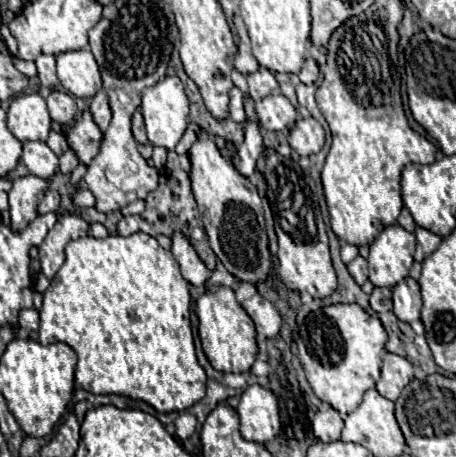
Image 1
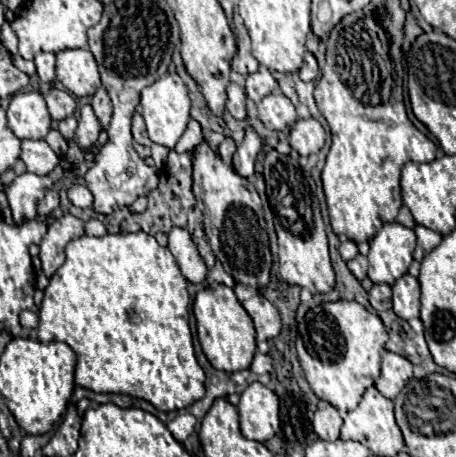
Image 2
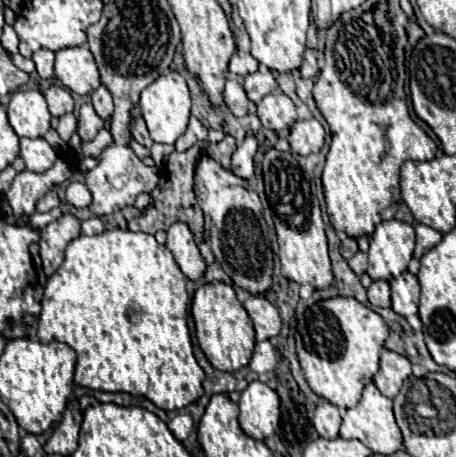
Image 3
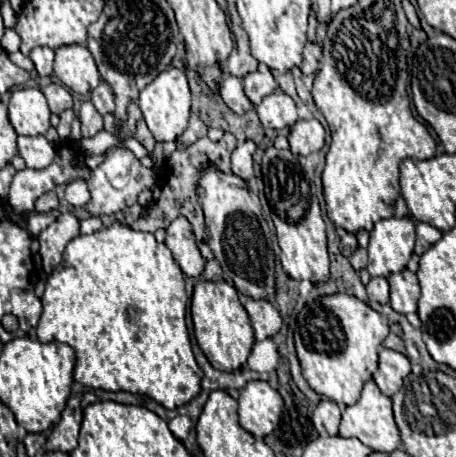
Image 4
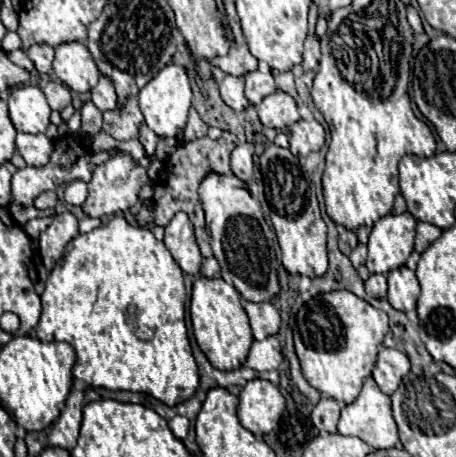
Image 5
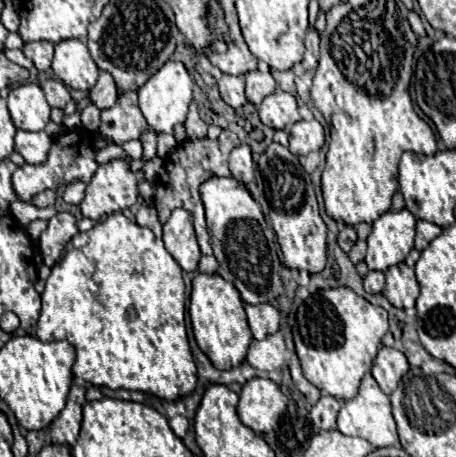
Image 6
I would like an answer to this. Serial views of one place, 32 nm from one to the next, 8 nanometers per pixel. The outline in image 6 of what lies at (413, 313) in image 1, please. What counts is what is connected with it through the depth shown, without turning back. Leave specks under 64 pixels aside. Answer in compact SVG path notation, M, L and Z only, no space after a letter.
M402 262L402 264L390 266L384 274L386 274L386 286L382 294L388 298L388 302L394 304L396 308L412 308L420 294L414 268Z

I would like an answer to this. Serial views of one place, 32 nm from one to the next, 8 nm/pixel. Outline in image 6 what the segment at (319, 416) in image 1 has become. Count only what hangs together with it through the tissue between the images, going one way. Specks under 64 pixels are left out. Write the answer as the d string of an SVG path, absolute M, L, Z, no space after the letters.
M322 394L320 400L314 404L314 408L310 410L314 426L320 428L320 430L336 428L338 410L340 410L340 402L334 396L330 396L330 394Z

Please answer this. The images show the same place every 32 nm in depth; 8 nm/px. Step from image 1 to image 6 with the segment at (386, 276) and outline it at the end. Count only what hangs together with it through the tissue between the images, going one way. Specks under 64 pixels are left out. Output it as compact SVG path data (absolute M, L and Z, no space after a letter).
M406 208L384 212L368 234L368 252L364 258L368 268L384 272L392 264L404 262L414 246L414 230L416 218Z

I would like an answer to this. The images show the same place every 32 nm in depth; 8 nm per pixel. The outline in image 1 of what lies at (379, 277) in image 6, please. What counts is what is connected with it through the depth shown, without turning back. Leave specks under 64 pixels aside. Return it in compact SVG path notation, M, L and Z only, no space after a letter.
M374 288L370 294L370 306L376 312L388 312L392 310L392 290L390 288Z

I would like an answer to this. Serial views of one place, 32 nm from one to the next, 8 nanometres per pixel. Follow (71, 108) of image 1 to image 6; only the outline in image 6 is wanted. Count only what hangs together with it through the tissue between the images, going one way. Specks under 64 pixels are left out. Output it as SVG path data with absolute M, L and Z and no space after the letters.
M46 80L44 84L42 84L42 90L44 90L44 94L46 94L46 100L48 100L48 104L52 106L52 108L64 108L68 102L70 102L70 92L68 92L68 88L66 88L66 84L64 82L60 82L60 80Z

